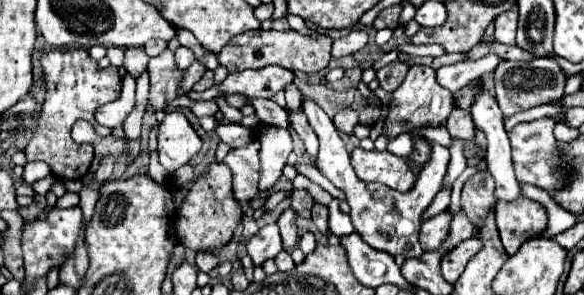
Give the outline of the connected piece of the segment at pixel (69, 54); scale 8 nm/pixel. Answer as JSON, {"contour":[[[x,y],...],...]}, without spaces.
{"contour":[[[76,48],[76,50],[52,50],[44,52],[40,56],[42,74],[44,74],[44,86],[46,96],[40,110],[40,118],[34,130],[32,140],[24,148],[28,162],[42,160],[48,162],[52,168],[52,174],[60,180],[82,180],[88,174],[90,162],[94,158],[94,146],[92,144],[76,144],[70,136],[70,128],[76,120],[84,118],[92,122],[92,126],[98,130],[98,122],[94,120],[94,112],[98,106],[114,102],[120,92],[120,74],[116,66],[108,66],[106,70],[98,68],[98,64],[90,58],[88,50]]]}

